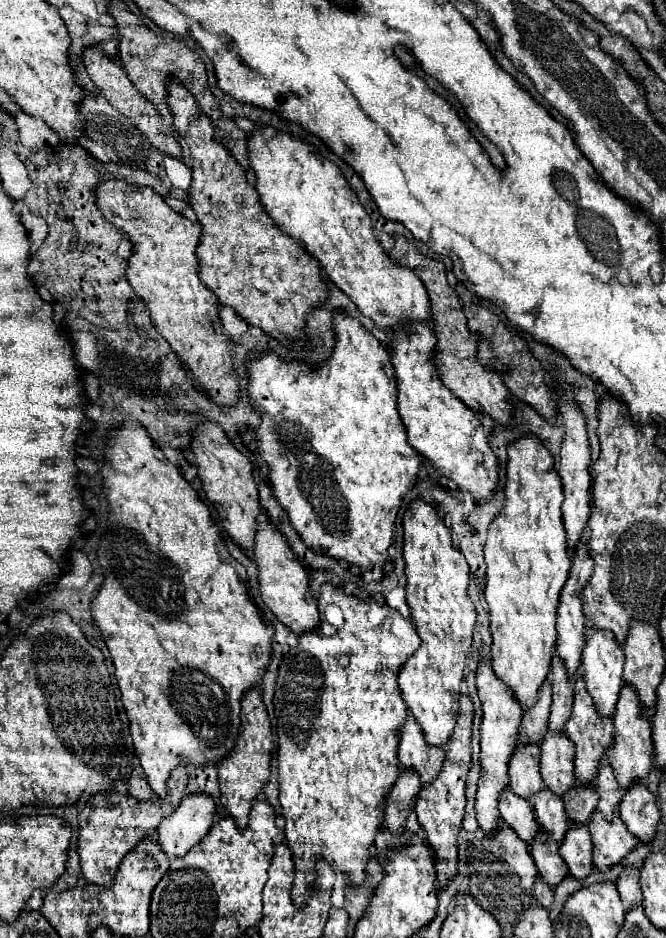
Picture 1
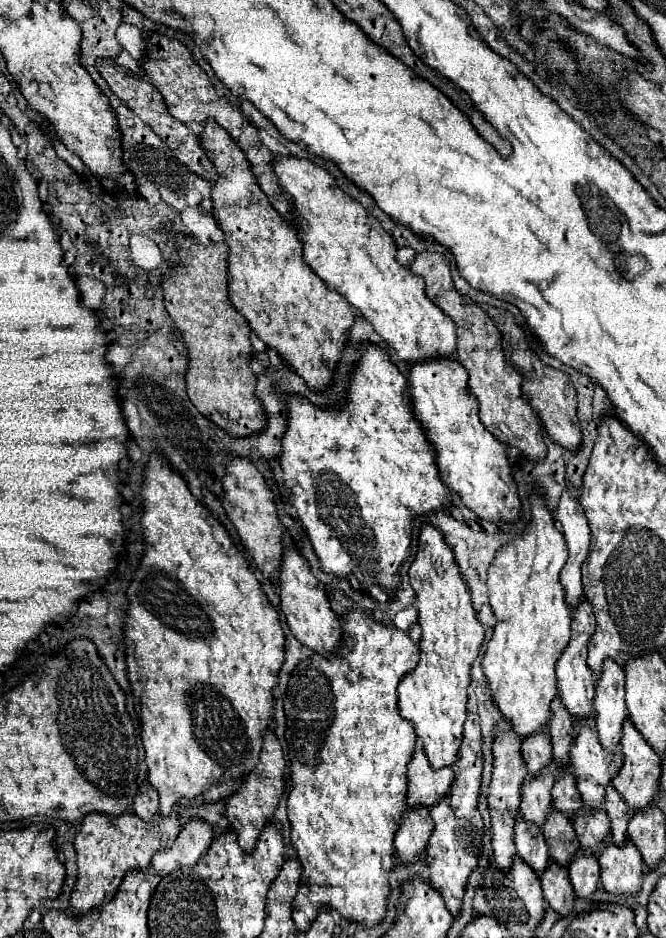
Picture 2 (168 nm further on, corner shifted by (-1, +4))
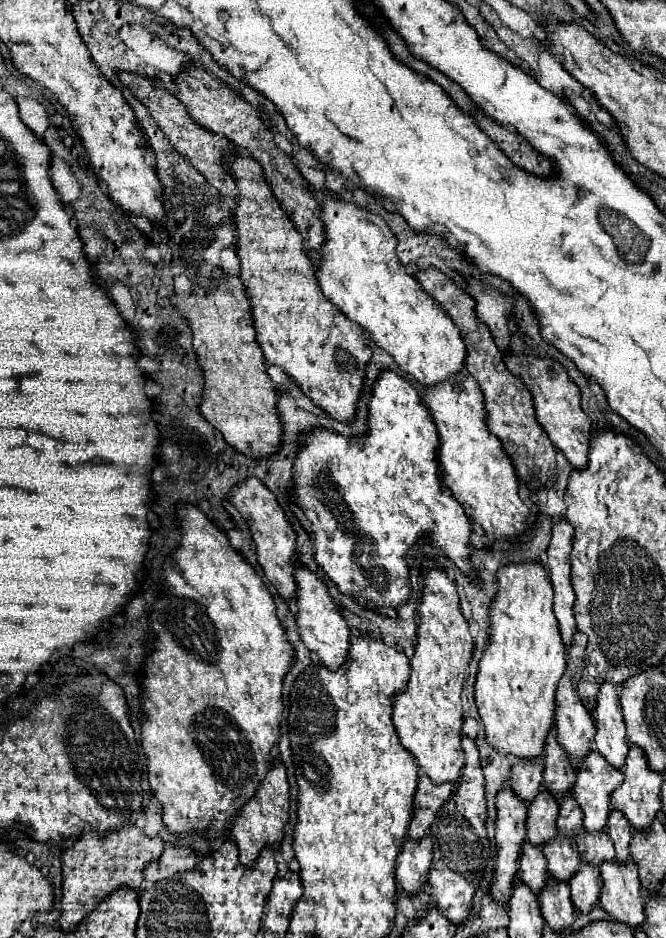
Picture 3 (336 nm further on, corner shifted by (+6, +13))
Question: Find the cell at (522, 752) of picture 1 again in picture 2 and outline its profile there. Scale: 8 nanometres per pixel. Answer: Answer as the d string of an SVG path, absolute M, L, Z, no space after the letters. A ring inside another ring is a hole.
M555 769L553 771L541 771L537 779L527 779L521 787L523 791L523 803L521 813L525 821L543 827L547 817L553 813L553 799L551 789L555 783Z

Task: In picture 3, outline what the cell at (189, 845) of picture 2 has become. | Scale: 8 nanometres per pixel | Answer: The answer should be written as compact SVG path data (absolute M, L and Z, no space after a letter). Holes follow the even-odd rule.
M166 844L162 856L154 862L150 862L144 870L144 878L148 882L156 882L162 878L170 878L176 872L192 870L198 862L196 850L192 846L180 846L180 844Z

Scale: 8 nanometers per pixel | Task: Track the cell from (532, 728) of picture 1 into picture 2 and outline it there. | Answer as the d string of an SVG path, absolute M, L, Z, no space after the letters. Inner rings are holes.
M539 733L533 739L525 739L525 743L521 743L521 755L527 765L529 777L535 777L543 767L547 767L553 761L549 735Z

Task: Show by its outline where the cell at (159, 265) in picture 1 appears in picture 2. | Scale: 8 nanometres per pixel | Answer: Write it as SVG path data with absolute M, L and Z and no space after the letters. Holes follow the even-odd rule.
M181 239L179 249L179 263L177 271L173 271L171 277L165 277L163 281L163 295L165 295L165 309L175 321L177 329L181 331L187 349L189 349L189 371L187 371L187 393L193 405L199 409L201 415L205 415L209 421L213 421L217 427L221 427L227 435L235 439L243 439L249 435L259 435L265 429L265 407L255 395L255 383L257 375L251 371L251 327L243 315L237 313L237 309L229 303L229 275L227 275L227 257L229 247L225 243L211 243L209 247L201 245L195 239Z

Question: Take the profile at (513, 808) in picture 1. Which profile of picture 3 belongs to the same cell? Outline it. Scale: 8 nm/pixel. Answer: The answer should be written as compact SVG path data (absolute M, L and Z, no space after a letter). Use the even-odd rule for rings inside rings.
M528 842L522 844L522 858L520 858L520 874L518 880L528 884L534 892L540 892L546 884L546 858L538 846L530 846Z

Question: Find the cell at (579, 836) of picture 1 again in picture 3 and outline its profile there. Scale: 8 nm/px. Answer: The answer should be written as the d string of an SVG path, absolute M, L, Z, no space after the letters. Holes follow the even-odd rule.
M580 862L578 874L570 878L570 888L572 888L572 902L578 910L588 912L600 898L600 870L596 866L588 866L588 862Z

